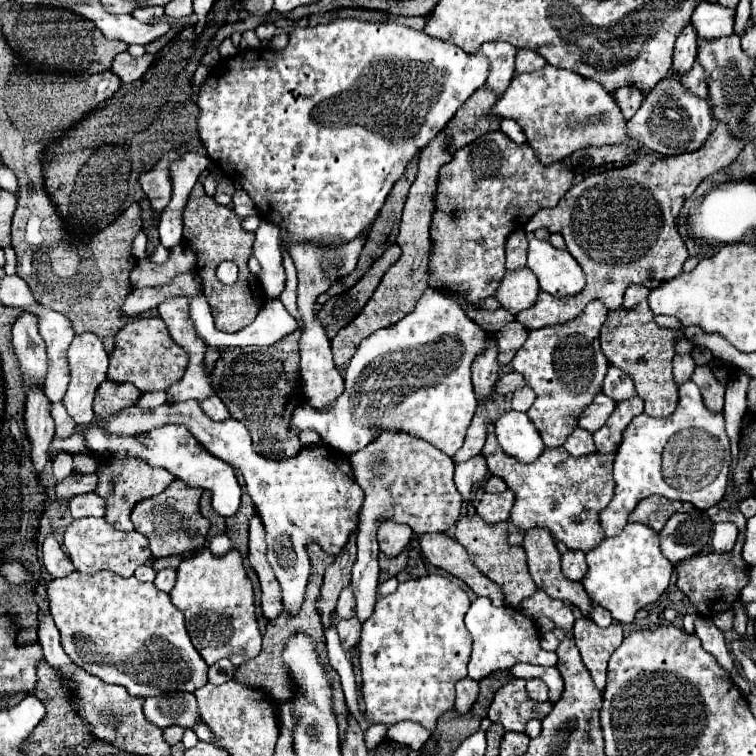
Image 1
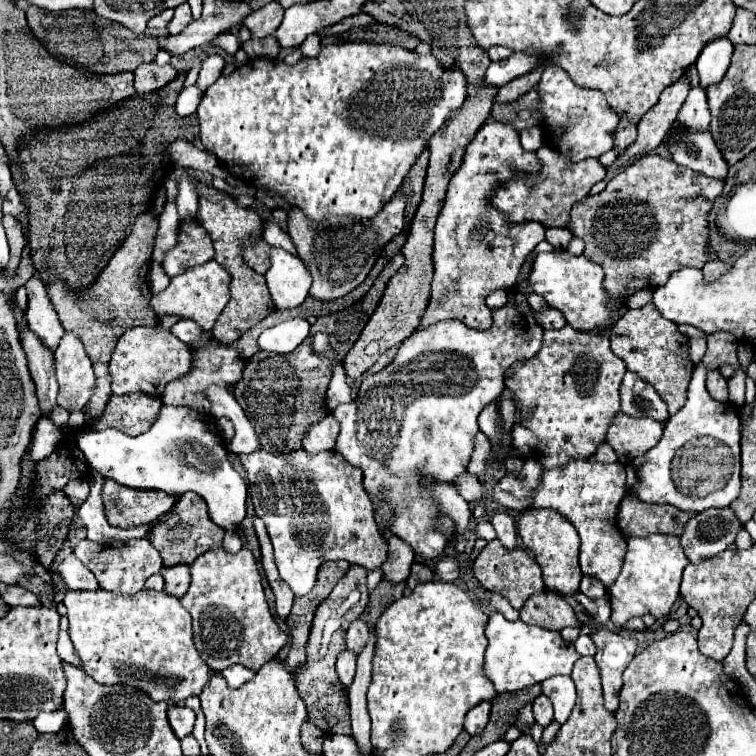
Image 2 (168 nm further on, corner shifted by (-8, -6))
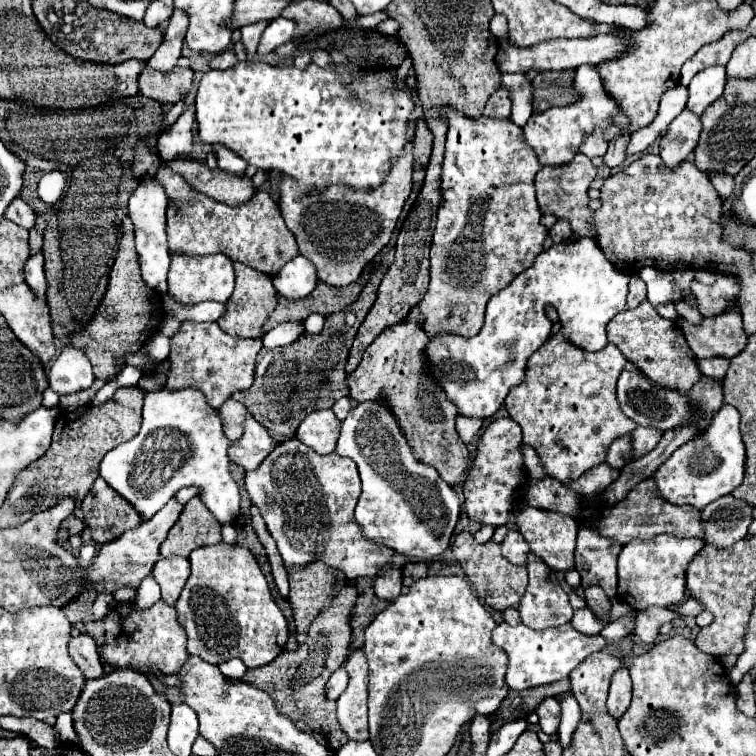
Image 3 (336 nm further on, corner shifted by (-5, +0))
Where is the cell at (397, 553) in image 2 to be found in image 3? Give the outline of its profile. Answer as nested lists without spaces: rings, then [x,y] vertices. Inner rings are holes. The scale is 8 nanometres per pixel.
[[[388,567],[382,571],[382,575],[374,583],[376,597],[384,601],[396,601],[402,589],[402,573],[398,567]]]

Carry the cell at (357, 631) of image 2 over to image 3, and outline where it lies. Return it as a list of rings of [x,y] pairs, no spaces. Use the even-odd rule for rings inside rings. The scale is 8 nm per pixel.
[[[358,649],[344,663],[350,683],[336,701],[336,717],[350,741],[368,741],[368,663]]]

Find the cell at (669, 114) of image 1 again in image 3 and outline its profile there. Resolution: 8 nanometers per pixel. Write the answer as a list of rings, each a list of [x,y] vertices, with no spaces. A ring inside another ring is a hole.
[[[710,175],[710,181],[712,181],[714,189],[718,191],[718,195],[722,199],[730,199],[732,197],[732,191],[734,191],[734,179],[732,177],[728,177],[728,175],[716,175],[716,177],[712,177]]]

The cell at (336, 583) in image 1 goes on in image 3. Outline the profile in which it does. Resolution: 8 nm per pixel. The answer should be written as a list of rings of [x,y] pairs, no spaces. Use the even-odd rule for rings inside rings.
[[[346,585],[338,593],[336,601],[326,609],[326,613],[316,617],[316,623],[312,623],[306,643],[302,643],[294,651],[282,651],[272,663],[248,669],[242,679],[234,679],[266,691],[282,715],[292,719],[292,723],[300,731],[316,735],[322,741],[322,745],[326,745],[330,751],[338,751],[342,745],[346,745],[348,737],[344,737],[344,731],[336,721],[334,701],[328,701],[324,697],[324,685],[330,679],[330,675],[346,661],[352,631],[348,625],[348,613],[352,611],[356,597],[358,597],[356,585]]]

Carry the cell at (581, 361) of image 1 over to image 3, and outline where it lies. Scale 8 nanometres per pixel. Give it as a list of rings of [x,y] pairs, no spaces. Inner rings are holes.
[[[562,333],[546,341],[528,359],[528,373],[526,373],[524,383],[520,383],[516,389],[512,389],[512,393],[508,393],[504,405],[506,405],[508,415],[522,427],[524,443],[536,449],[550,477],[562,483],[576,481],[588,469],[604,463],[606,451],[616,437],[636,429],[636,425],[632,425],[632,421],[628,421],[628,417],[620,413],[620,405],[616,401],[616,381],[624,365],[626,365],[626,359],[612,343],[608,343],[598,353],[588,353],[570,345],[562,337]]]

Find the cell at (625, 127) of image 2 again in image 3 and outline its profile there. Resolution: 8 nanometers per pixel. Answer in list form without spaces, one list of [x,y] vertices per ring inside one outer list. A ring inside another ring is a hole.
[[[620,137],[620,141],[612,141],[612,143],[608,145],[608,151],[606,151],[606,155],[602,157],[606,167],[614,169],[614,167],[622,165],[622,161],[624,161],[624,157],[626,157],[626,153],[624,153],[624,151],[626,151],[626,145],[628,145],[628,141],[630,141],[630,137]]]

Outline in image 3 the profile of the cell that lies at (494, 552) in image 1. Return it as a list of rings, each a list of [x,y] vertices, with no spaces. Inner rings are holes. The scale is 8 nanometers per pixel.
[[[462,531],[454,539],[452,555],[454,555],[456,563],[460,563],[462,571],[468,575],[468,579],[472,581],[474,589],[484,599],[484,603],[490,605],[494,611],[504,613],[504,609],[508,609],[508,607],[516,609],[520,605],[520,599],[524,597],[526,587],[528,587],[528,573],[526,573],[526,567],[516,567],[516,565],[508,563],[508,559],[504,559],[500,553],[500,545],[496,545],[494,541],[480,545],[474,541],[474,537],[470,533]]]

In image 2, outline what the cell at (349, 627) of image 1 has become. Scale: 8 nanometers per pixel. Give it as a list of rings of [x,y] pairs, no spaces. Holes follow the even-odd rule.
[[[345,649],[339,657],[337,657],[337,675],[339,681],[343,683],[343,687],[351,685],[351,679],[355,675],[355,653]]]

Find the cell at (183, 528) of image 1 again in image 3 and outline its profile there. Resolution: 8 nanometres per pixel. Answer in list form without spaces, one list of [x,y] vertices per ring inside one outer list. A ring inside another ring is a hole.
[[[194,497],[186,503],[180,521],[170,529],[166,541],[160,547],[160,553],[162,557],[188,557],[194,549],[216,545],[220,541],[220,523],[216,521],[216,517],[212,517],[200,497]]]

